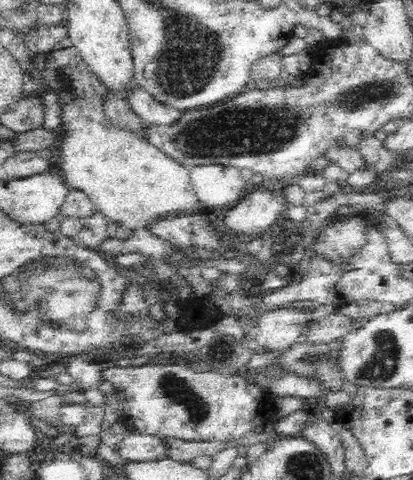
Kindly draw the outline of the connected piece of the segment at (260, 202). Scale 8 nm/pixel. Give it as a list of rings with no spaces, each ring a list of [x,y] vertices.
[[[266,187],[265,191],[250,193],[231,208],[224,222],[234,232],[263,237],[284,208],[287,208],[284,191],[270,191]]]

